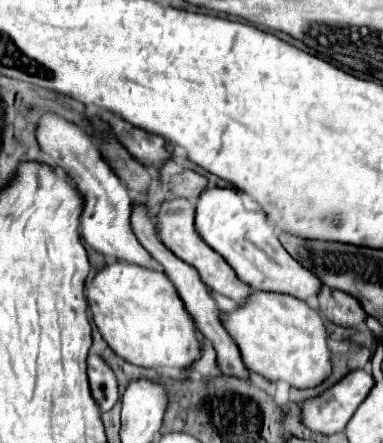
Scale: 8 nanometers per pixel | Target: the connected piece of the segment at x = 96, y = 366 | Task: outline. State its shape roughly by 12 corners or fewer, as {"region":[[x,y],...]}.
{"region":[[96,353],[88,357],[88,381],[100,409],[118,401],[112,367]]}

